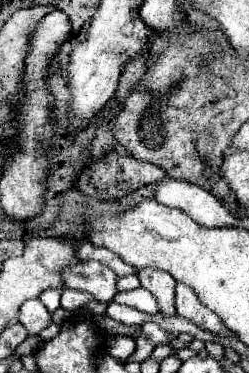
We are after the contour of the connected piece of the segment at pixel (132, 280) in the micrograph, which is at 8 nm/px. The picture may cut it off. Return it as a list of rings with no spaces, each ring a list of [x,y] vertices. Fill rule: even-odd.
[[[128,275],[128,277],[118,277],[118,283],[116,283],[118,291],[124,293],[124,291],[132,291],[136,287],[140,287],[140,281],[136,275]]]

